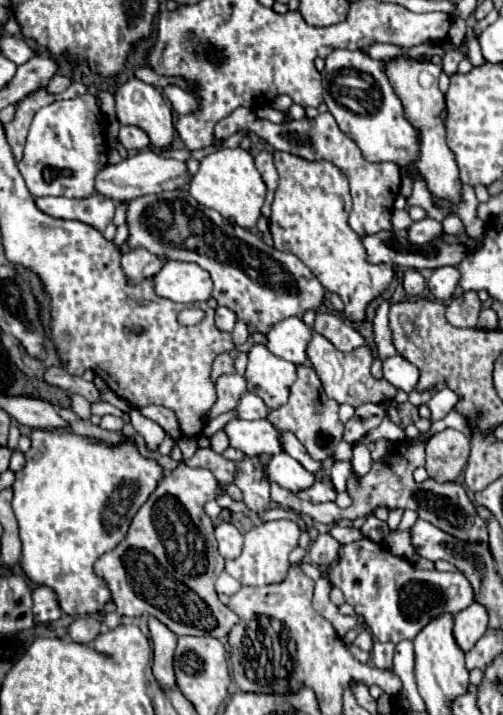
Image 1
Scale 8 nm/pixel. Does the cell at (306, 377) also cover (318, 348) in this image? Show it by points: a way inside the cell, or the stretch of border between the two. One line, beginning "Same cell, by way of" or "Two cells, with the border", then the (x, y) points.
Two cells, with the border (308, 364), (317, 372), (325, 393), (340, 404)

